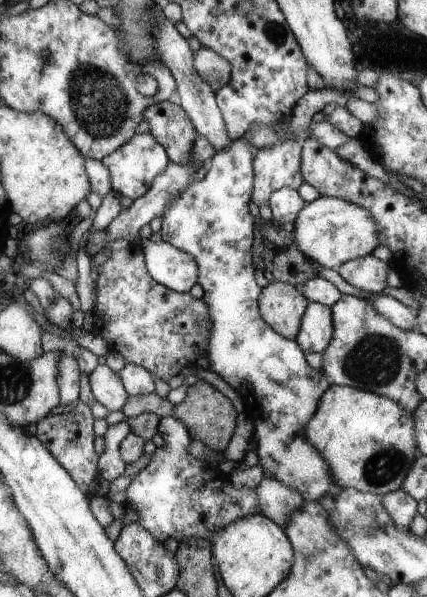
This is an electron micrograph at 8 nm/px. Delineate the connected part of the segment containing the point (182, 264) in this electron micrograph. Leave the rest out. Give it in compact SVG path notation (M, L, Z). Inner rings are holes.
M142 238L148 271L162 286L179 293L189 290L199 282L199 264L187 251L164 241L153 242Z

